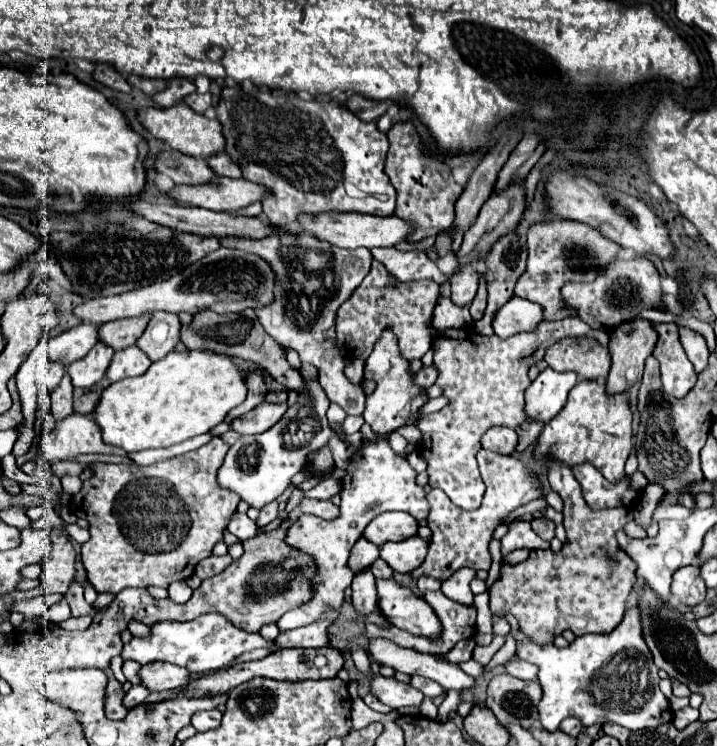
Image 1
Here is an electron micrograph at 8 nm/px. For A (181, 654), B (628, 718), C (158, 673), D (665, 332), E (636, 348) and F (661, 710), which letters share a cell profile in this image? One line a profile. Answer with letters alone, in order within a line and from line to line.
A
B F
C
D
E

